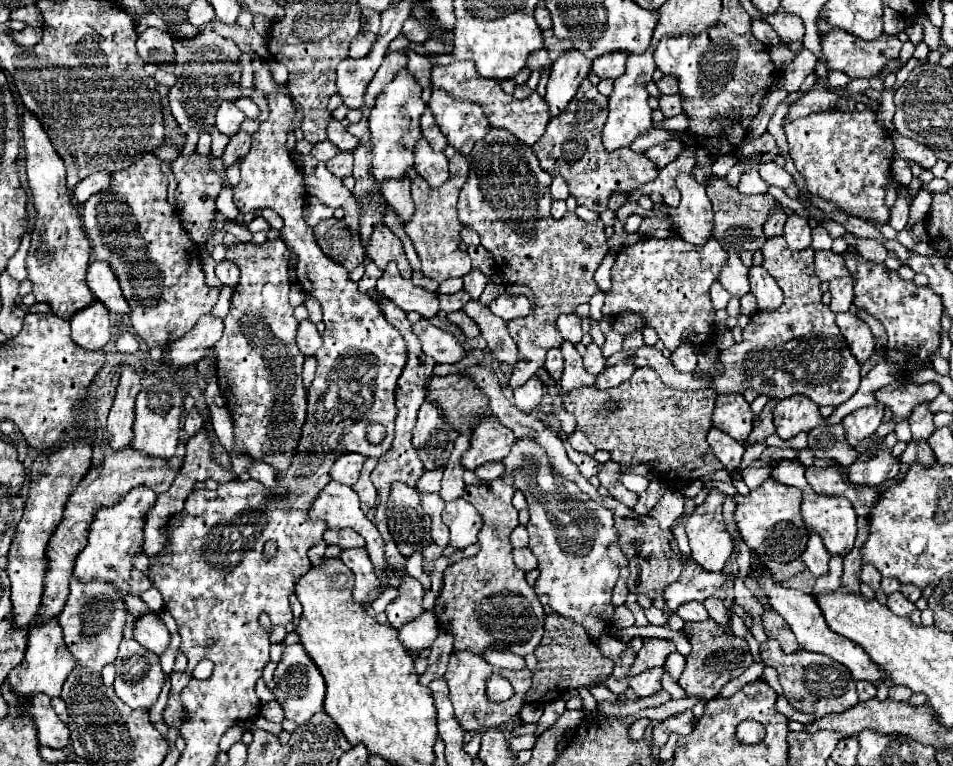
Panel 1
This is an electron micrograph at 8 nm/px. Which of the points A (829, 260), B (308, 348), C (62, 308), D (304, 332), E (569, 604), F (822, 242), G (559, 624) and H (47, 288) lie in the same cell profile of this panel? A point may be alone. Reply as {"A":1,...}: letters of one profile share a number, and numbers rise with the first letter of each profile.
{"A":1,"B":2,"C":3,"D":2,"E":4,"F":5,"G":6,"H":3}

